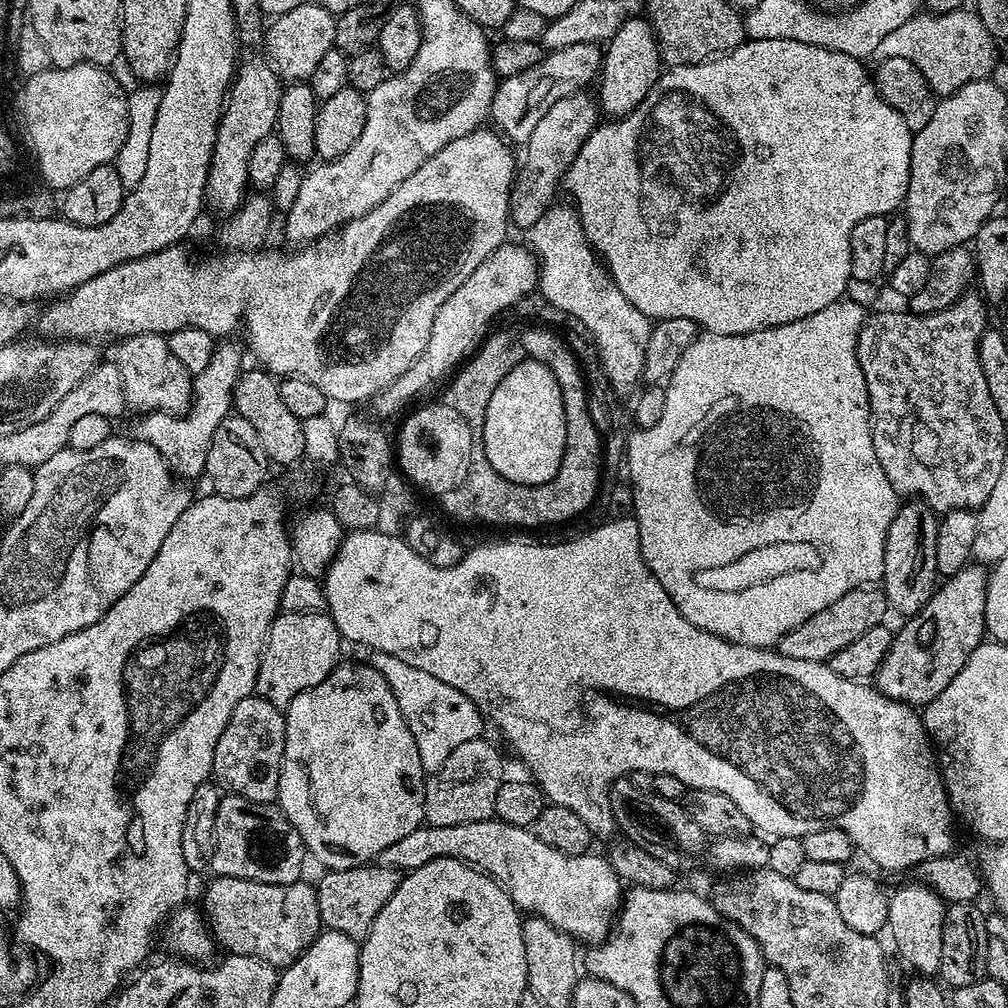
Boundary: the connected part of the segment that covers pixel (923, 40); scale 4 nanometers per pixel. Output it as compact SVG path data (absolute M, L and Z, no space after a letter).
M963 8L942 15L922 12L913 16L902 26L898 26L893 33L886 34L885 38L882 38L877 49L874 50L872 58L878 62L886 58L904 58L906 61L912 62L926 78L933 93L939 97L946 97L967 83L991 77L996 66L996 47L998 46L995 39L986 30L979 16L973 11Z

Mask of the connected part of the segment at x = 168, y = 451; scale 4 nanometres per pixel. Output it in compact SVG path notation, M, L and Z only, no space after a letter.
M224 342L217 347L214 358L210 360L210 366L206 366L206 370L195 373L192 381L192 405L186 414L171 415L166 412L150 412L141 419L144 421L140 424L139 439L153 444L158 450L158 454L162 454L162 458L168 463L169 468L172 469L177 477L198 476L200 478L204 476L210 438L214 438L214 430L218 430L218 422L222 422L222 418L226 418L233 411L232 392L236 389L242 365L240 365L239 350L228 343L232 342Z

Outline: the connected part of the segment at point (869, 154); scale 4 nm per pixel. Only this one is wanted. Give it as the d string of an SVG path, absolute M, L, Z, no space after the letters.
M745 39L744 43L737 48L717 55L715 58L709 58L698 64L677 64L661 71L660 76L656 79L655 86L650 90L650 94L646 94L646 98L642 98L642 102L638 102L638 106L634 110L630 110L624 116L608 122L612 124L597 123L595 130L588 135L586 142L578 150L574 162L564 173L562 184L565 189L568 187L568 192L572 195L573 201L571 200L571 203L580 216L584 236L591 244L592 251L596 253L597 257L602 258L608 275L612 277L612 283L629 299L630 303L633 303L642 314L651 317L656 322L668 318L690 318L704 332L733 336L734 334L750 334L758 330L782 326L786 322L798 322L810 314L818 314L818 310L830 306L830 302L841 299L847 293L844 291L847 290L848 284L850 285L852 280L850 274L850 230L854 230L854 226L858 222L862 222L862 218L888 216L895 213L905 203L908 179L910 178L911 146L914 135L906 126L906 122L902 122L902 114L898 114L898 110L894 110L894 106L887 104L878 94L875 79L870 75L869 69L867 72L864 67L865 65L861 61L855 60L850 54L810 46L806 42Z

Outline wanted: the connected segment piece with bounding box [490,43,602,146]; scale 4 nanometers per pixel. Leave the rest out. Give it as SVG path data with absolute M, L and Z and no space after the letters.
M599 43L579 44L549 51L538 63L530 66L530 70L517 76L503 77L497 83L491 104L490 120L493 120L491 123L495 131L513 145L527 144L530 134L534 134L534 126L542 122L542 114L546 114L558 98L587 89L587 84L599 77L601 63L602 48Z

